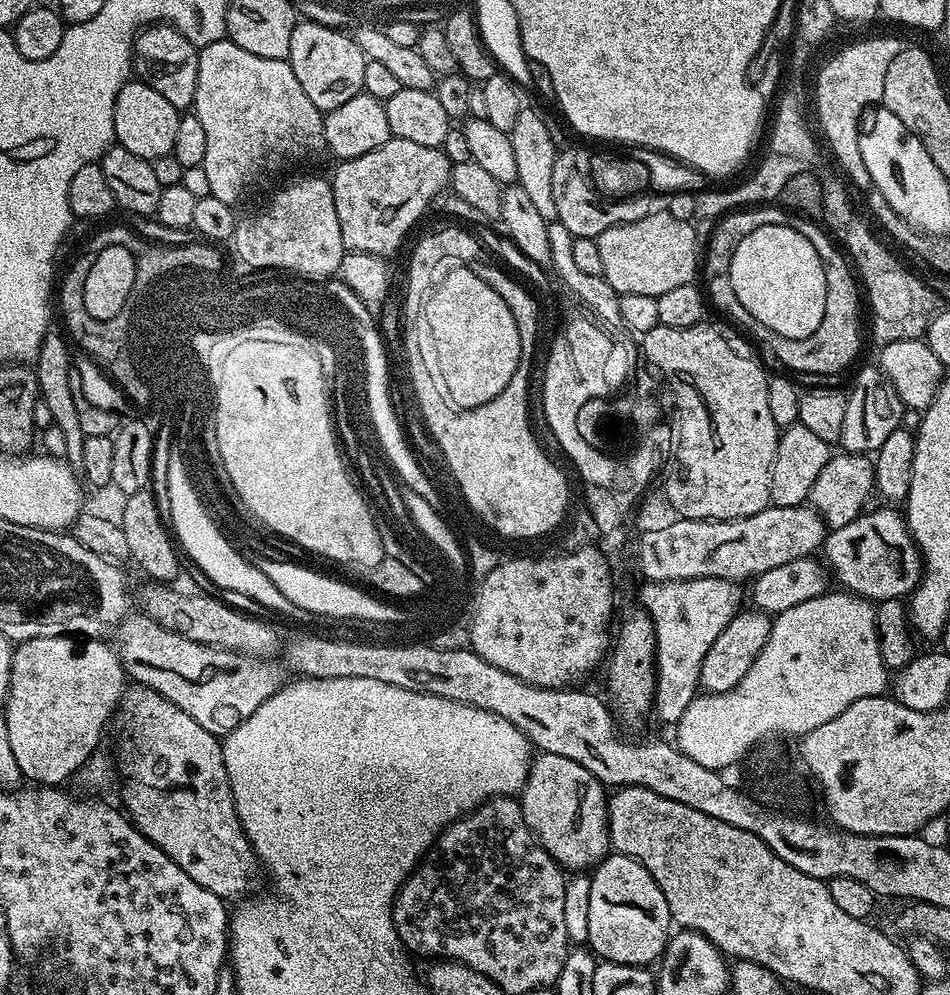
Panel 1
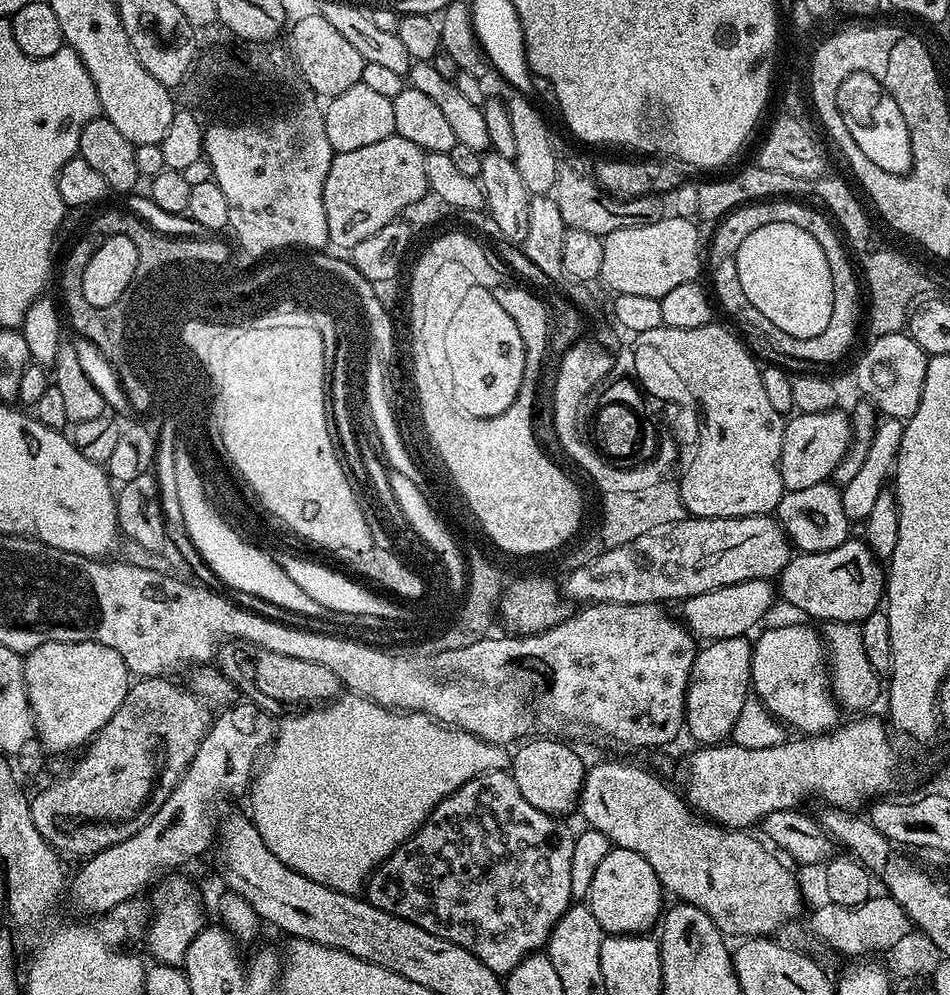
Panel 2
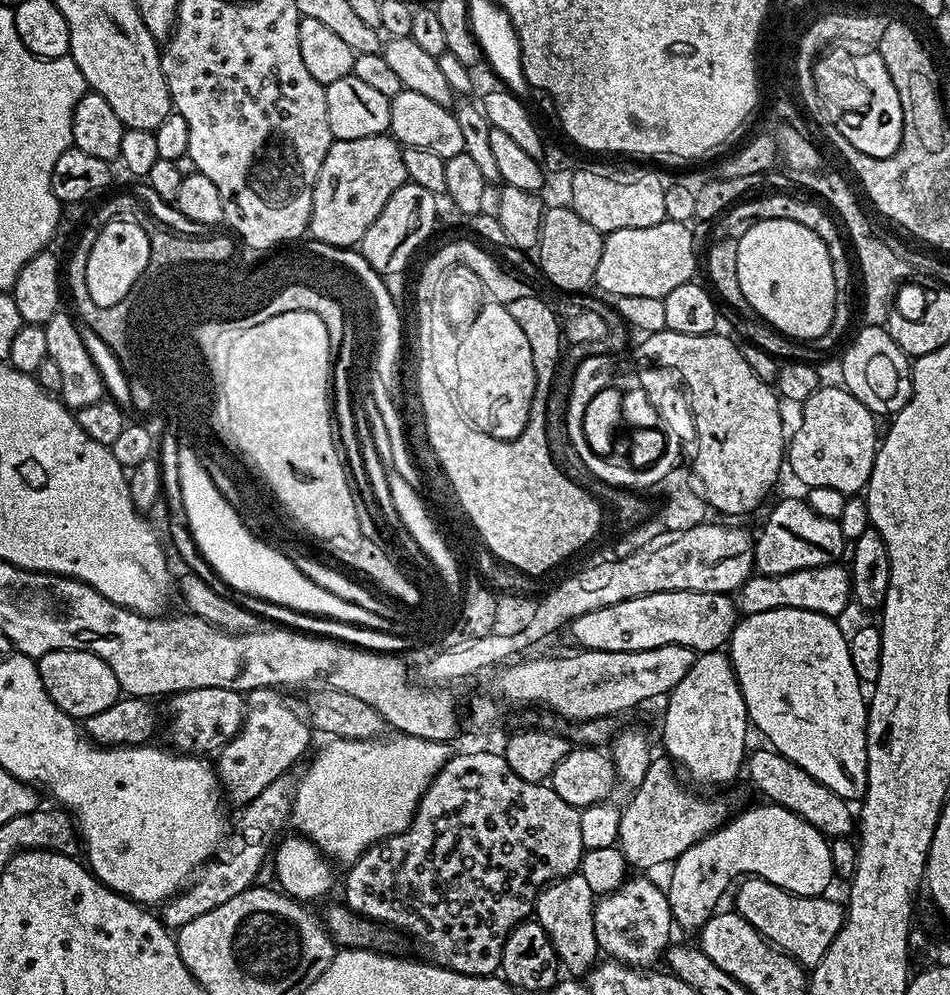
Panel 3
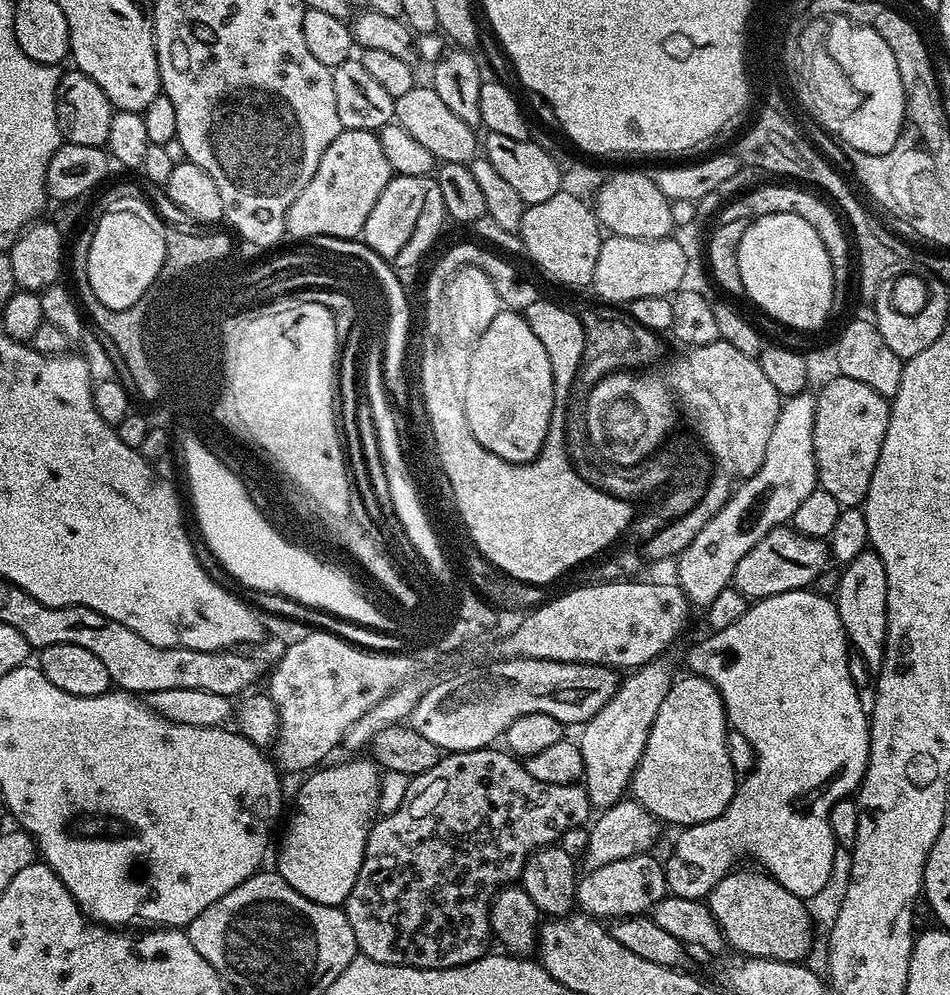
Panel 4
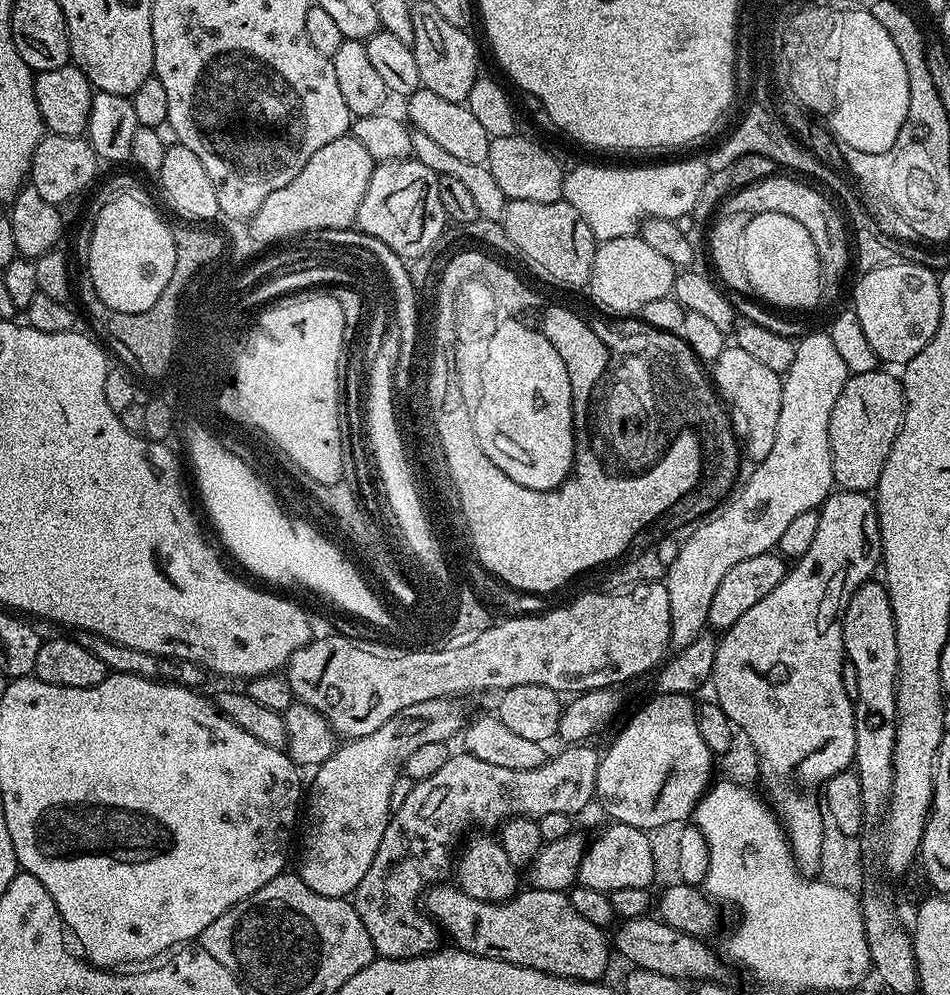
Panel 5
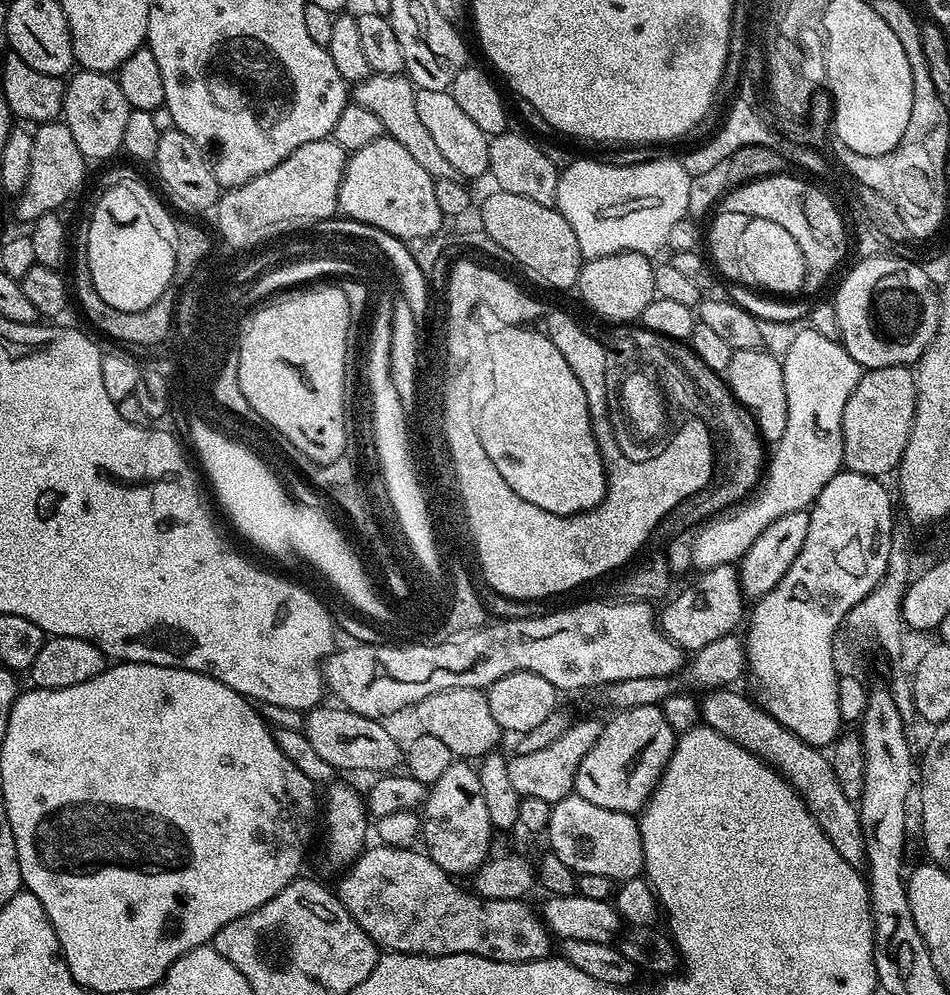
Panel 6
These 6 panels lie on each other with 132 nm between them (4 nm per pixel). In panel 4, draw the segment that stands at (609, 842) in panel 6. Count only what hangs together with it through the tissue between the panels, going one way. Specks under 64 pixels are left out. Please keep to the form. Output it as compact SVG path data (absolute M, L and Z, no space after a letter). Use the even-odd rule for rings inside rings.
M652 854L621 858L619 862L606 862L606 866L585 871L576 881L579 911L585 916L597 918L643 916L651 913L652 907L667 895L669 891L664 877L664 864L656 861Z

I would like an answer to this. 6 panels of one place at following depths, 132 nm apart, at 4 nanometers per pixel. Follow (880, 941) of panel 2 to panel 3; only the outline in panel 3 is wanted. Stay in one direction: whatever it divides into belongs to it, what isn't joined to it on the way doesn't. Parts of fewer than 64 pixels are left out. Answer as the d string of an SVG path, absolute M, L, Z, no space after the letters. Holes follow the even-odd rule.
M749 876L739 881L734 911L744 916L758 934L762 934L771 944L780 948L788 956L805 966L814 966L826 954L830 942L842 930L845 905L836 900L828 900L827 895L799 896L790 894L774 886L762 876Z

